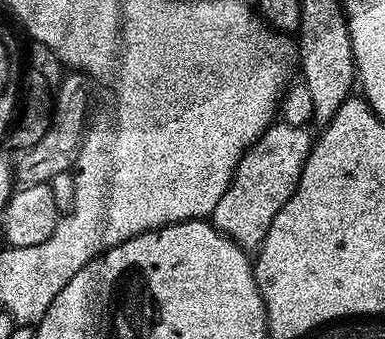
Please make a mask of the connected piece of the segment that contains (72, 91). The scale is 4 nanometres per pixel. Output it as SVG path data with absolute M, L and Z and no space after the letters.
M81 73L65 76L54 101L51 127L34 148L28 148L17 156L16 179L19 184L50 183L56 177L56 173L64 173L77 164L82 148L82 136L88 130L86 114L90 111L90 91L85 87L85 83L88 83L87 76Z

